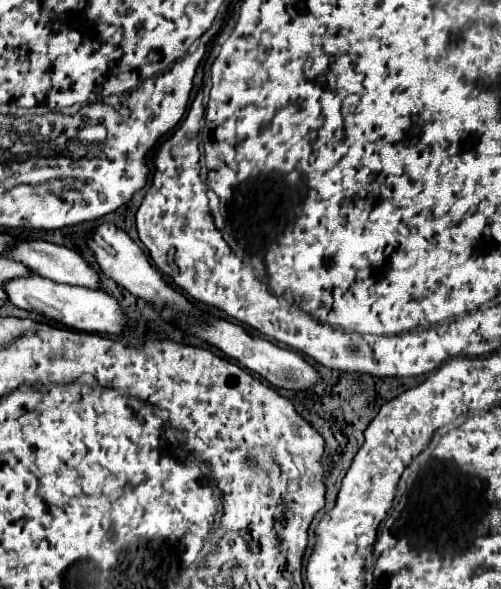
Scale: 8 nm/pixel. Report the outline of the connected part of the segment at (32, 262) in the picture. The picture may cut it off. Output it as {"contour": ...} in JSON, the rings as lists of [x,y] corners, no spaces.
{"contour":[[[43,240],[19,242],[17,246],[13,246],[13,250],[7,252],[7,258],[23,262],[25,266],[29,266],[31,272],[53,282],[83,286],[91,290],[101,288],[99,274],[87,264],[81,254],[65,246],[57,246]]]}

